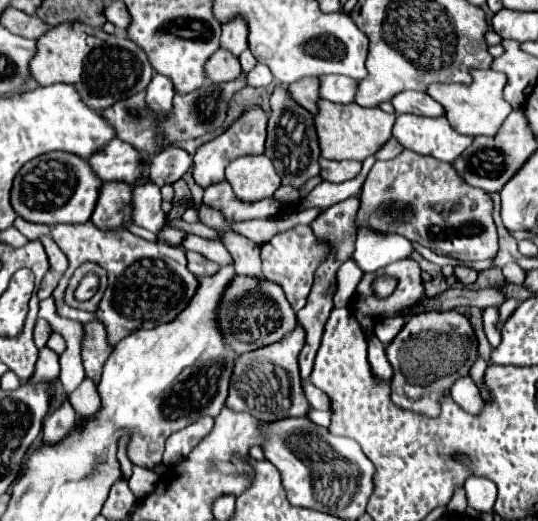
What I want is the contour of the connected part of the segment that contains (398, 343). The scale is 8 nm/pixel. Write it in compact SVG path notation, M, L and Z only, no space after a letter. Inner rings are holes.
M427 311L407 319L401 333L387 347L387 357L395 371L391 393L393 403L403 409L437 417L439 399L449 393L449 387L457 377L469 373L469 367L477 359L477 339L465 315L457 311ZM439 337L445 337L447 341L443 343Z

